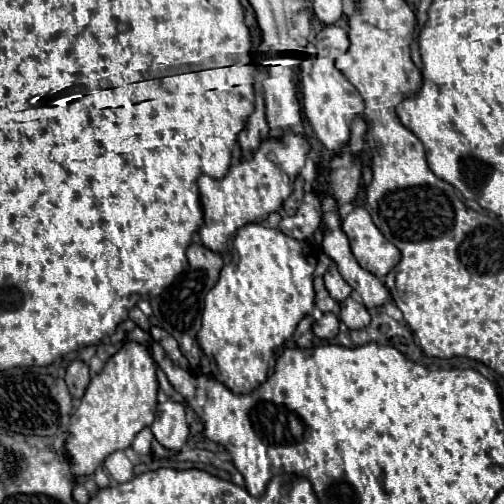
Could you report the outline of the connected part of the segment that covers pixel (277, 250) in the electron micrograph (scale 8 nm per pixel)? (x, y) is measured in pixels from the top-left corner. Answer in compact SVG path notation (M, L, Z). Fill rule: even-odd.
M257 222L239 228L233 244L233 262L223 266L217 284L207 292L203 326L197 332L203 352L217 364L219 376L215 378L231 388L231 392L243 394L257 388L267 378L275 352L293 336L299 320L313 312L313 273L316 264L317 257L308 241L289 238L281 230L265 228Z

